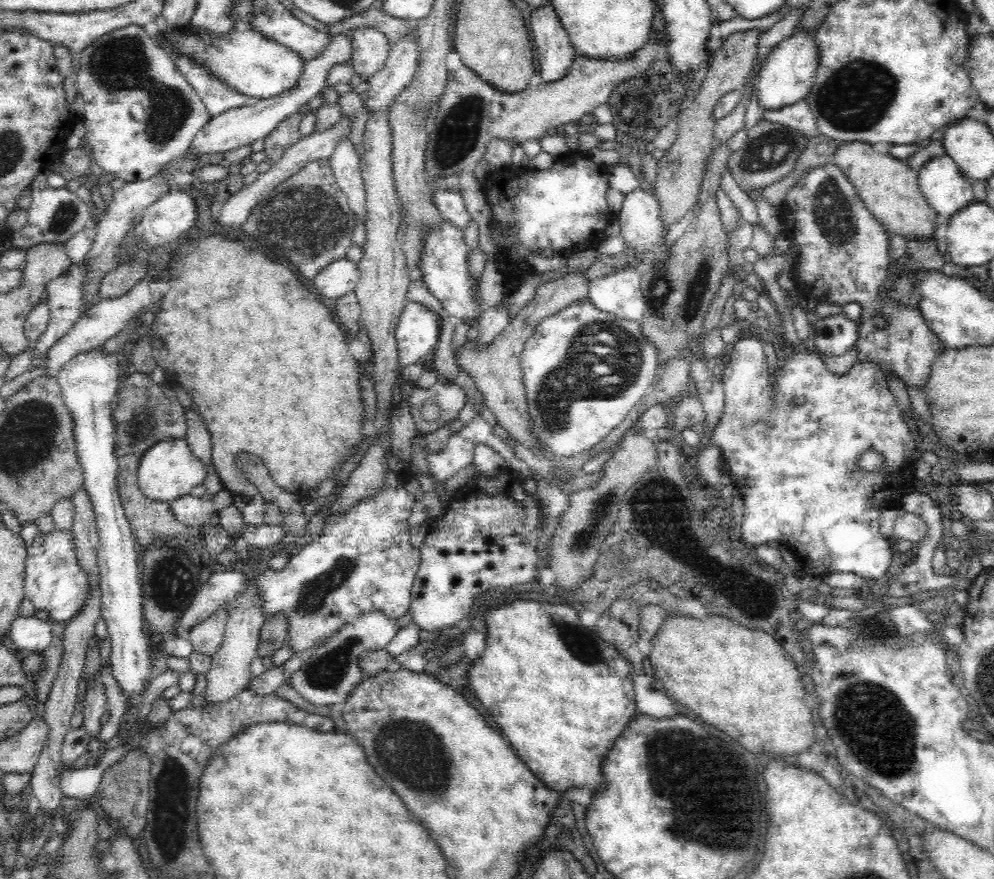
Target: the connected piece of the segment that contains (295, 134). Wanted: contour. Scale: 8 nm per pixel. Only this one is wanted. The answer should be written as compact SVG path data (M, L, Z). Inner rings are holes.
M294 112L290 116L286 116L280 124L277 124L264 136L263 150L267 156L270 166L275 165L283 155L283 152L292 146L296 141L299 141L304 135L299 131L300 122L303 115L299 112Z

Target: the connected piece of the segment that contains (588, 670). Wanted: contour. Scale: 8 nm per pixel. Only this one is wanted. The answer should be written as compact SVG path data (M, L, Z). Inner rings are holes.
M516 600L512 604L506 604L506 606L500 606L496 610L490 610L486 614L486 624L488 624L486 650L484 650L484 656L476 664L472 664L472 668L468 670L468 680L470 680L471 689L478 696L478 700L492 712L494 722L498 722L500 728L502 728L502 732L508 736L508 740L510 740L514 752L518 754L518 758L530 768L530 772L536 778L542 780L544 786L559 793L574 790L574 788L587 788L592 792L600 785L605 785L607 782L603 778L601 760L604 755L607 755L608 746L611 747L616 742L616 738L621 737L624 730L628 729L628 722L632 722L632 719L636 718L636 714L639 714L637 712L634 679L632 679L634 672L632 671L632 667L629 667L631 662L626 660L615 645L604 641L594 628L590 629L581 625L577 611L574 608L570 608L569 605L552 606L552 604L532 602L532 600L524 600L524 602Z

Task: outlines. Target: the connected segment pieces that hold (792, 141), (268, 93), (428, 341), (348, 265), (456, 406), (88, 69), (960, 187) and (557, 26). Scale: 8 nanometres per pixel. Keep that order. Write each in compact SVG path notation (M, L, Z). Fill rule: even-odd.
M763 118L751 129L746 130L746 133L745 143L727 160L727 166L735 182L741 190L746 192L764 188L784 178L794 168L796 160L805 151L810 140L809 137L799 134L788 126L782 126Z
M190 29L184 32L166 30L166 39L170 39L210 76L219 78L231 90L245 95L251 101L274 98L294 90L305 69L305 60L299 54L253 30L233 30L222 38L211 38L209 34L197 36Z
M416 301L406 303L395 328L399 366L410 366L429 358L438 343L439 318Z
M344 257L324 266L313 280L318 295L337 299L355 290L360 271L356 263Z
M439 378L430 389L422 389L417 386L410 394L410 412L418 428L424 428L423 433L434 432L446 425L448 420L455 420L458 412L467 401L458 385L446 384L446 380ZM427 400L432 400L440 408L440 416L433 421L427 421L422 417L422 408Z
M131 25L104 34L78 57L78 90L85 102L81 118L87 130L84 139L91 144L98 166L126 183L152 178L165 164L184 154L196 132L210 120L210 113L193 86L143 27Z
M947 154L924 163L917 179L927 203L947 220L974 202L971 180L964 178L959 166Z
M552 4L533 10L531 15L539 75L544 83L559 81L576 59L572 42Z

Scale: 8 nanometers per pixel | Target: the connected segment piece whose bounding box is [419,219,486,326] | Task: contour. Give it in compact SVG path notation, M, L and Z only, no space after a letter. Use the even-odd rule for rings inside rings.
M445 220L433 229L429 230L424 245L423 255L419 260L419 268L422 268L424 286L440 300L443 310L448 316L458 318L470 326L477 326L479 318L484 312L481 295L478 290L479 280L468 269L468 259L471 249L465 242L464 233L452 222Z

